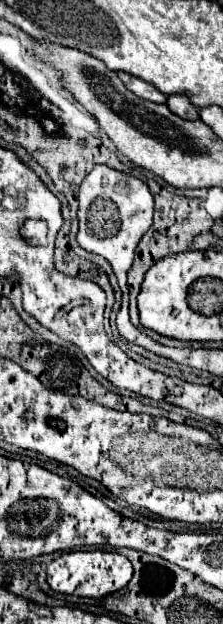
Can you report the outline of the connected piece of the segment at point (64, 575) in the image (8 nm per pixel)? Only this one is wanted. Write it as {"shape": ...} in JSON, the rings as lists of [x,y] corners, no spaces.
{"shape":[[[70,551],[62,553],[58,559],[54,559],[48,565],[48,585],[66,595],[78,595],[78,597],[94,597],[100,599],[108,593],[114,593],[122,589],[130,577],[132,577],[132,565],[130,561],[120,553],[108,553],[108,551]]]}

